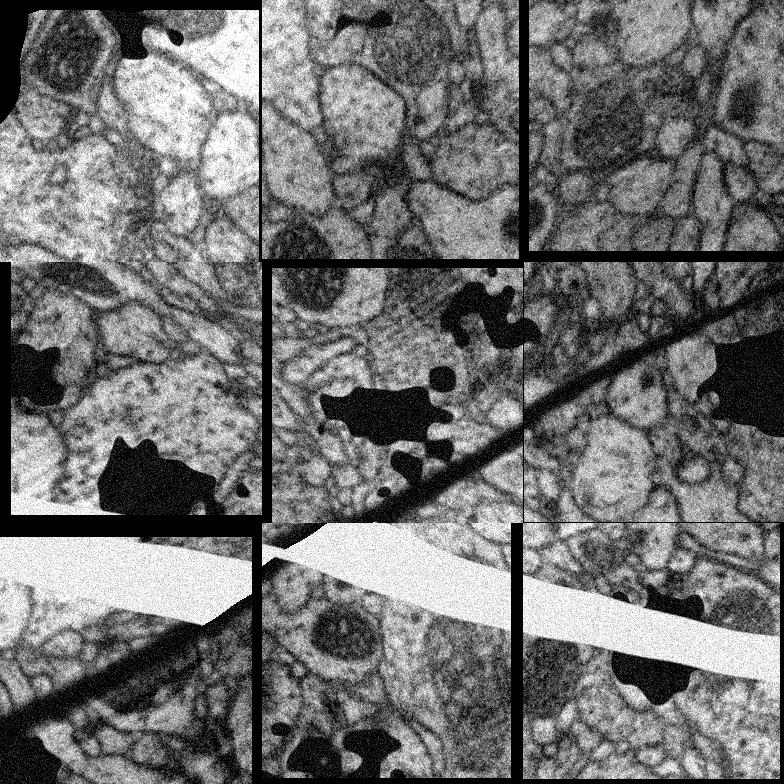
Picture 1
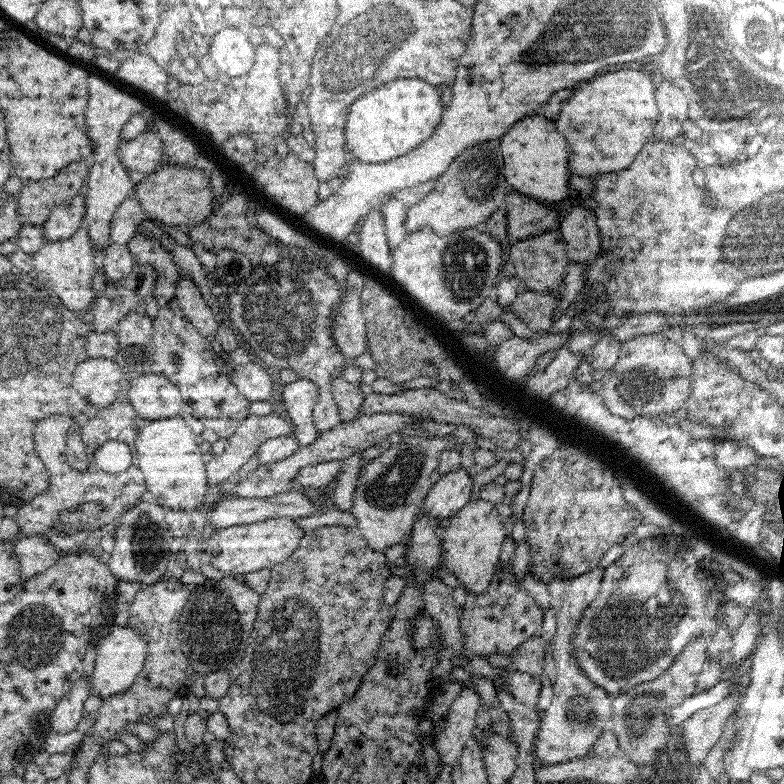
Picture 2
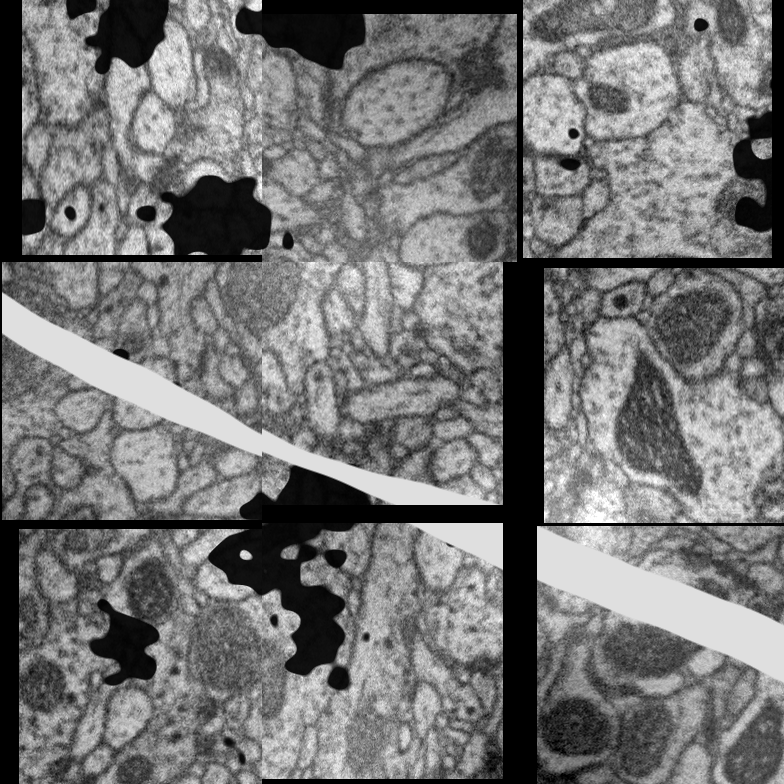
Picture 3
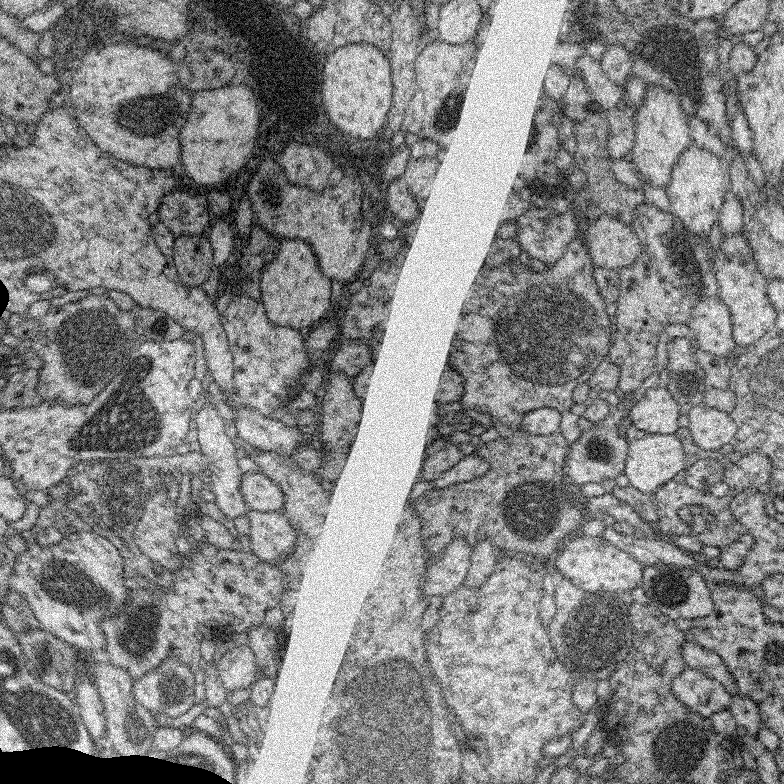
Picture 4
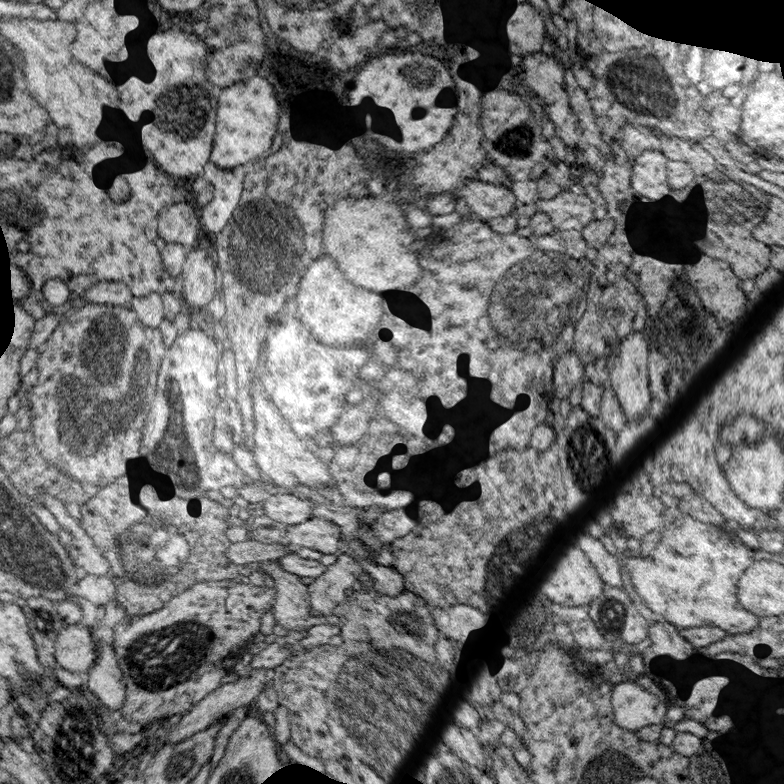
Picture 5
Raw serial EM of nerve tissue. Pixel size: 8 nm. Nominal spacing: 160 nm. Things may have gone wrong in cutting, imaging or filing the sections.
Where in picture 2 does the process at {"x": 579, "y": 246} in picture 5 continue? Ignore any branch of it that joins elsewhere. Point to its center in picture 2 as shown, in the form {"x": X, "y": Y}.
{"x": 286, "y": 311}

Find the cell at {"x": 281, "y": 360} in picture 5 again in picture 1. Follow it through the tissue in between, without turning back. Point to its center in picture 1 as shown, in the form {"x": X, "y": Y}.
{"x": 350, "y": 366}

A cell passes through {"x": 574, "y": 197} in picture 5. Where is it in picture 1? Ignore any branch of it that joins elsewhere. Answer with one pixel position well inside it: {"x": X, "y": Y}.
{"x": 636, "y": 188}

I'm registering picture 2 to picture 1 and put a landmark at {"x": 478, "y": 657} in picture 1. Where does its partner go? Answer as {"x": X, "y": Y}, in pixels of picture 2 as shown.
{"x": 273, "y": 620}

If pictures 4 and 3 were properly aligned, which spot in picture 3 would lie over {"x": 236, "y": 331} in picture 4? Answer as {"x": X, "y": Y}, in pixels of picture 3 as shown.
{"x": 491, "y": 279}

